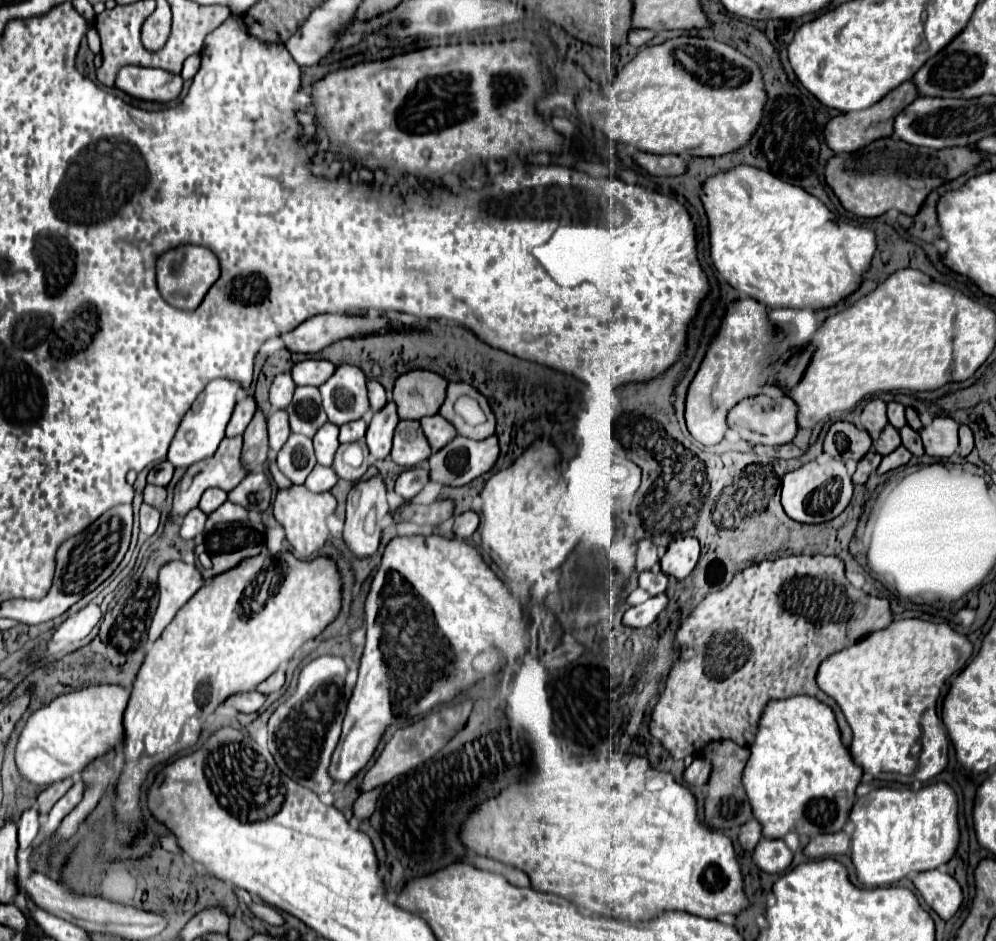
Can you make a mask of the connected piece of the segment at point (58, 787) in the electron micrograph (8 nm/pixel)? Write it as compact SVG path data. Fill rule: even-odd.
M66 779L62 783L52 783L50 787L46 787L38 795L38 813L48 815L48 809L52 809L52 805L70 789L70 785L72 785L72 779Z

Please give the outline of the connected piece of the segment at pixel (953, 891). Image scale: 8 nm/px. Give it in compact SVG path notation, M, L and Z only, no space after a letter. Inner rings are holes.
M924 871L914 879L916 889L922 893L924 901L942 917L950 919L962 905L964 895L960 883L944 871Z

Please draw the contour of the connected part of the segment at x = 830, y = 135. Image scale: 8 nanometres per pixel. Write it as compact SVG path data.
M906 81L904 85L900 85L898 89L894 89L892 93L888 93L882 101L878 101L876 105L864 109L864 111L852 111L852 113L844 113L844 115L838 115L834 117L828 127L826 127L826 143L828 147L836 149L836 153L852 153L852 151L858 151L862 149L864 145L880 139L880 137L892 137L894 131L892 131L892 121L896 119L896 115L906 109L914 99L918 99L920 93L916 93L916 85L912 85L910 81Z

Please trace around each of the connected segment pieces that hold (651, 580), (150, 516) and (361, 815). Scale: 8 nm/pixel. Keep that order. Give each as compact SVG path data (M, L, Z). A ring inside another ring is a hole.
M655 564L651 569L640 573L638 577L638 585L644 587L650 595L660 595L666 591L668 585L668 577L662 573L660 564Z
M142 503L142 507L140 507L140 531L150 537L158 529L158 523L160 523L160 511L156 507Z
M378 789L376 791L368 791L368 793L364 793L364 795L360 795L356 801L354 801L354 807L352 807L352 811L354 811L354 817L358 817L358 819L370 819L370 815L374 813L374 809L376 809L376 799L378 799Z

